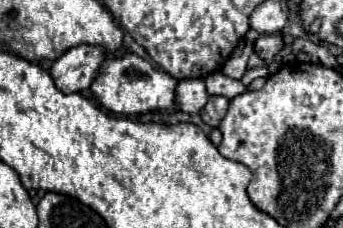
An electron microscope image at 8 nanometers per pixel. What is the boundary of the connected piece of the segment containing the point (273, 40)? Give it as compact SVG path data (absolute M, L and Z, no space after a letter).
M267 34L267 36L261 36L257 42L255 42L255 52L265 60L265 62L271 62L273 56L283 48L283 36L281 34Z

